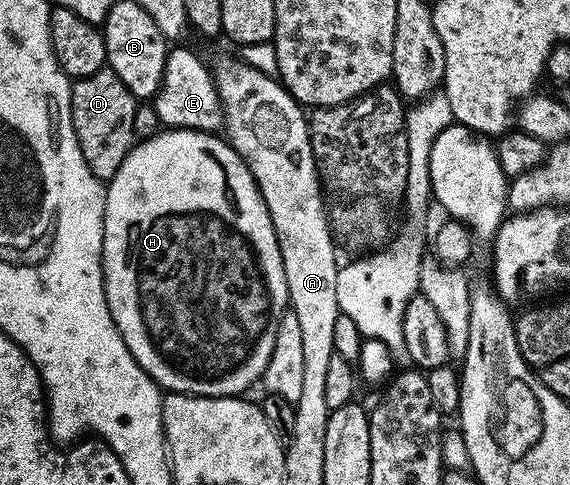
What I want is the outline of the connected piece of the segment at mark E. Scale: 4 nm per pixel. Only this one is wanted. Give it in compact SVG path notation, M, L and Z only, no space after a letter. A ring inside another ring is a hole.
M178 47L176 49L171 48L169 50L169 53L166 57L166 63L165 63L165 69L162 72L162 84L158 89L157 94L155 95L153 99L153 105L154 108L157 111L159 122L166 127L169 128L192 128L195 131L209 131L211 133L217 132L222 126L223 126L223 113L222 113L222 106L220 104L219 95L217 93L217 87L216 87L216 81L215 76L213 75L213 72L211 71L211 68L209 69L204 65L203 61L190 49L186 49L184 47Z

